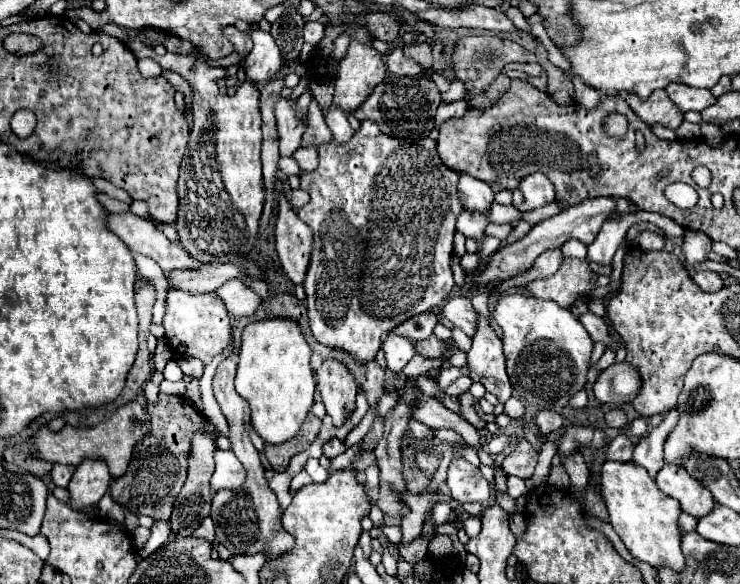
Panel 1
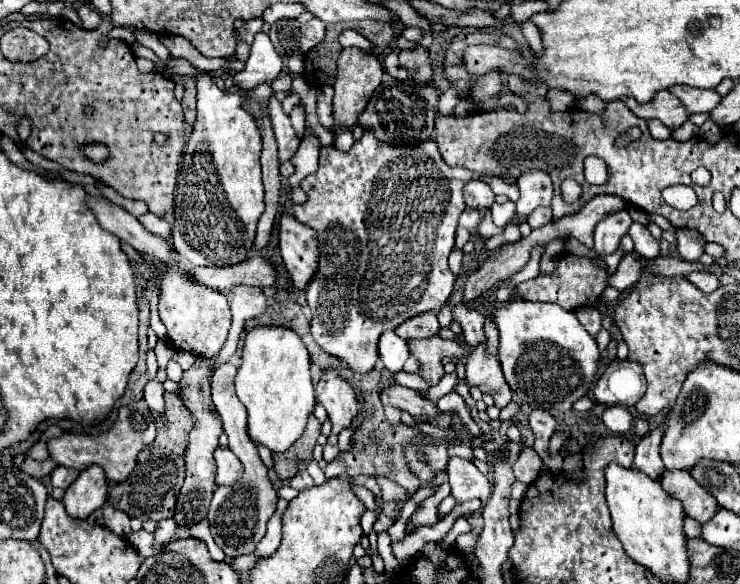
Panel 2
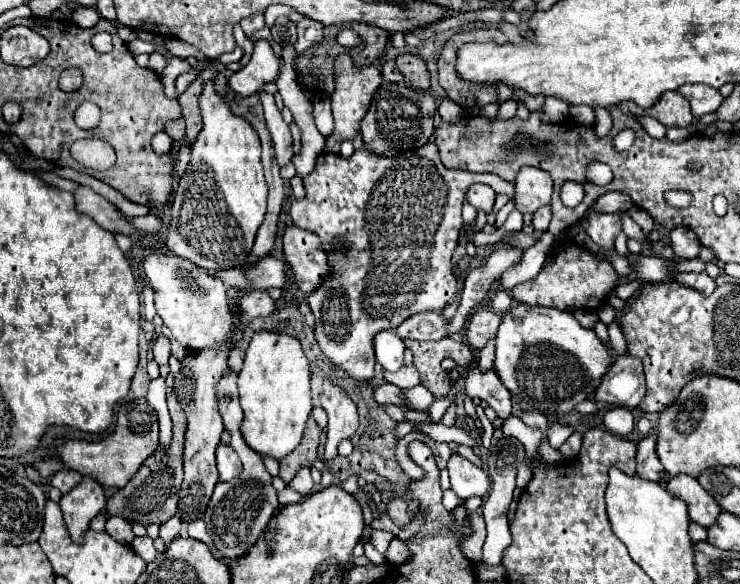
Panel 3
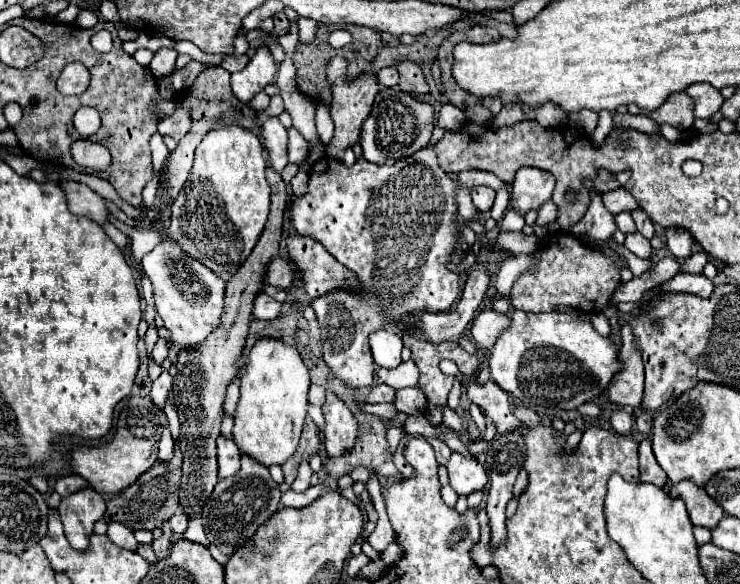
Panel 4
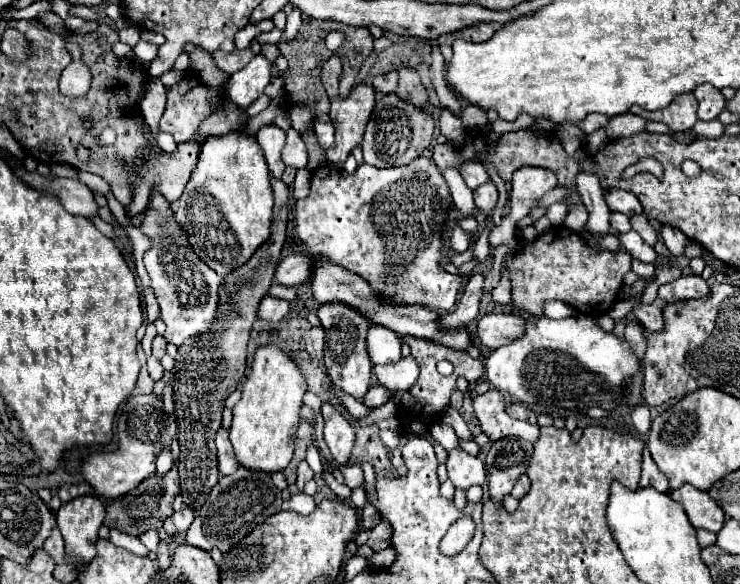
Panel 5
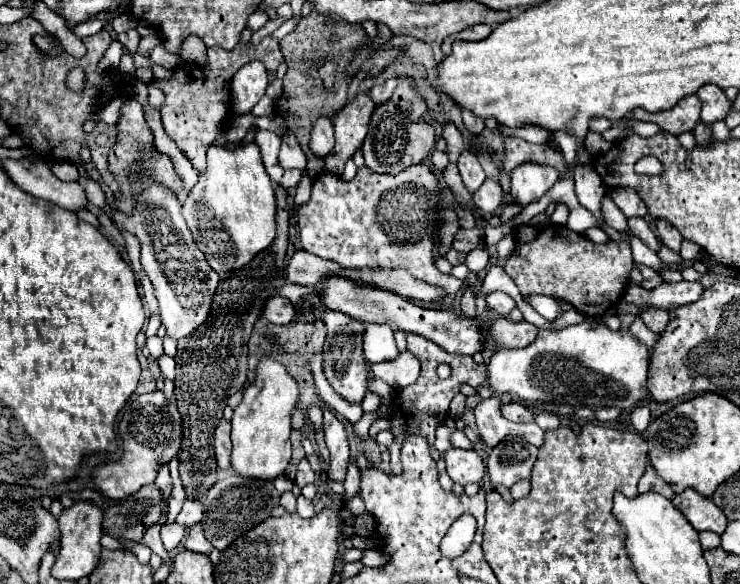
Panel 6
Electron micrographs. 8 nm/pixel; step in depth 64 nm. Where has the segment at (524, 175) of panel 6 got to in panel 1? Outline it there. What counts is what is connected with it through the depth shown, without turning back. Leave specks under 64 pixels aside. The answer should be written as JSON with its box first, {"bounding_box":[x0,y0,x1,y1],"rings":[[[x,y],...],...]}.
{"bounding_box":[520,172,554,212],"rings":[[[534,172],[534,174],[526,176],[520,182],[520,190],[524,194],[520,212],[528,212],[528,210],[534,210],[534,208],[554,202],[554,186],[542,172]]]}

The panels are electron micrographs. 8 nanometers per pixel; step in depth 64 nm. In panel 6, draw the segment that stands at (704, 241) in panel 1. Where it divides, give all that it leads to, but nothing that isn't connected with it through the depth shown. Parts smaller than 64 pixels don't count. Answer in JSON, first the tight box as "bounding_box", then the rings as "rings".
{"bounding_box":[656,220,682,252],"rings":[[[656,220],[656,230],[658,230],[658,236],[662,240],[664,246],[672,248],[674,252],[680,252],[680,244],[682,244],[682,234],[670,226],[670,222],[666,220]]]}

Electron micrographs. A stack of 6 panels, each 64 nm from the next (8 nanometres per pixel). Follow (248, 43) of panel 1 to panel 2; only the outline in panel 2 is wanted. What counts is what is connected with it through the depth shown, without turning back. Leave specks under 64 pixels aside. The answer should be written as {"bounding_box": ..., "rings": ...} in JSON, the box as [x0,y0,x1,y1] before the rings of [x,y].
{"bounding_box":[236,19,263,44],"rings":[[[252,19],[246,22],[240,30],[236,30],[236,38],[252,44],[254,41],[254,36],[258,32],[262,31],[263,20],[261,19]]]}

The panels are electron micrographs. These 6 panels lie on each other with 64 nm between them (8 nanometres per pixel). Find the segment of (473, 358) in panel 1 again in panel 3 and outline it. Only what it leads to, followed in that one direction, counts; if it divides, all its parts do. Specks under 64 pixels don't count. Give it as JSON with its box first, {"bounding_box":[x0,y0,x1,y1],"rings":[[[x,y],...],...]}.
{"bounding_box":[466,366,512,420],"rings":[[[472,366],[466,374],[466,394],[470,398],[480,398],[482,402],[486,402],[500,420],[506,420],[512,414],[510,392],[498,380],[498,374],[494,370],[482,374],[478,366]]]}

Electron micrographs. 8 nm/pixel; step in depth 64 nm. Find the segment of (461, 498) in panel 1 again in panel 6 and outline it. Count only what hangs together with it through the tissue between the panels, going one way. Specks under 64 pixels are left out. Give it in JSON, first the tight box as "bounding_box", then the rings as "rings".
{"bounding_box":[444,448,484,486],"rings":[[[448,448],[444,452],[444,458],[446,458],[446,472],[454,482],[464,486],[464,484],[482,480],[484,464],[482,464],[482,458],[476,454],[476,450]]]}

